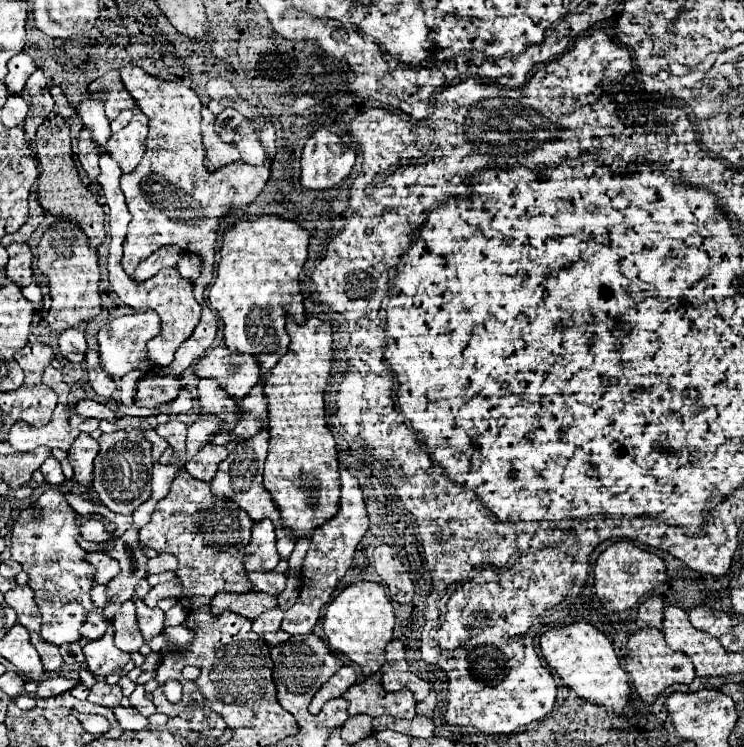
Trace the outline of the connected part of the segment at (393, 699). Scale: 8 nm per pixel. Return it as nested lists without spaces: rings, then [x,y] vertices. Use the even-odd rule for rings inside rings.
[[[382,671],[374,673],[372,677],[366,677],[364,683],[360,685],[352,685],[344,697],[348,699],[348,713],[356,715],[356,713],[368,713],[372,717],[378,715],[396,715],[396,717],[404,717],[398,711],[414,711],[416,699],[414,695],[410,695],[410,691],[402,689],[402,691],[394,691],[388,693],[382,687]]]

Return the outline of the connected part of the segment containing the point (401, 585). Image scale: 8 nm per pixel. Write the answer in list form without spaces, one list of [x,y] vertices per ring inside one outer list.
[[[378,545],[374,549],[374,569],[388,587],[388,595],[396,603],[410,603],[414,597],[414,583],[402,569],[398,553],[390,545]]]

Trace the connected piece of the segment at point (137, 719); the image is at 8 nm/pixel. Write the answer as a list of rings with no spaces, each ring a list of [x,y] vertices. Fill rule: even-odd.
[[[116,707],[114,715],[120,721],[120,725],[122,725],[124,731],[140,731],[140,729],[148,727],[148,719],[138,709],[134,709],[134,707],[130,707],[130,709]]]

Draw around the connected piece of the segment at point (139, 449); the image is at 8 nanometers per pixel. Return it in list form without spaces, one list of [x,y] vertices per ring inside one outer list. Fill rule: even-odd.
[[[118,429],[114,433],[104,433],[100,439],[100,453],[94,459],[94,479],[92,489],[98,499],[114,513],[130,515],[140,503],[150,497],[152,479],[152,445],[144,439],[140,429]]]

